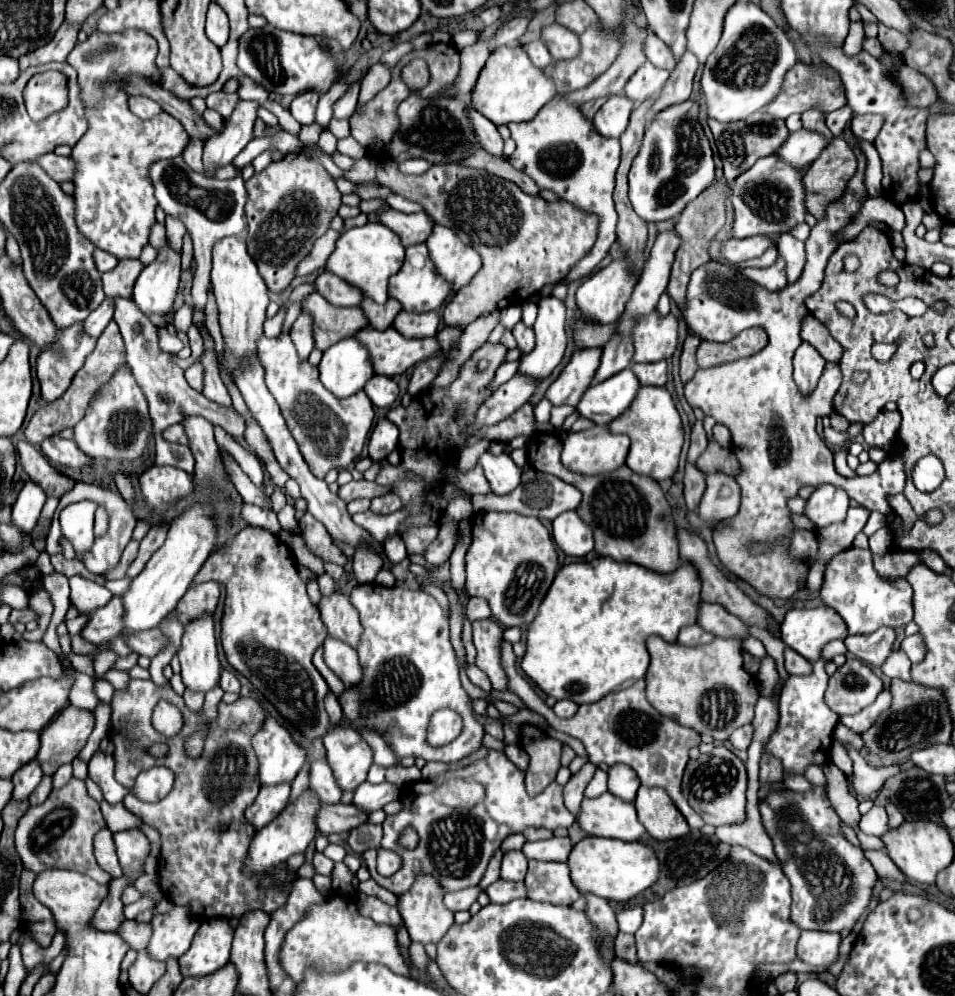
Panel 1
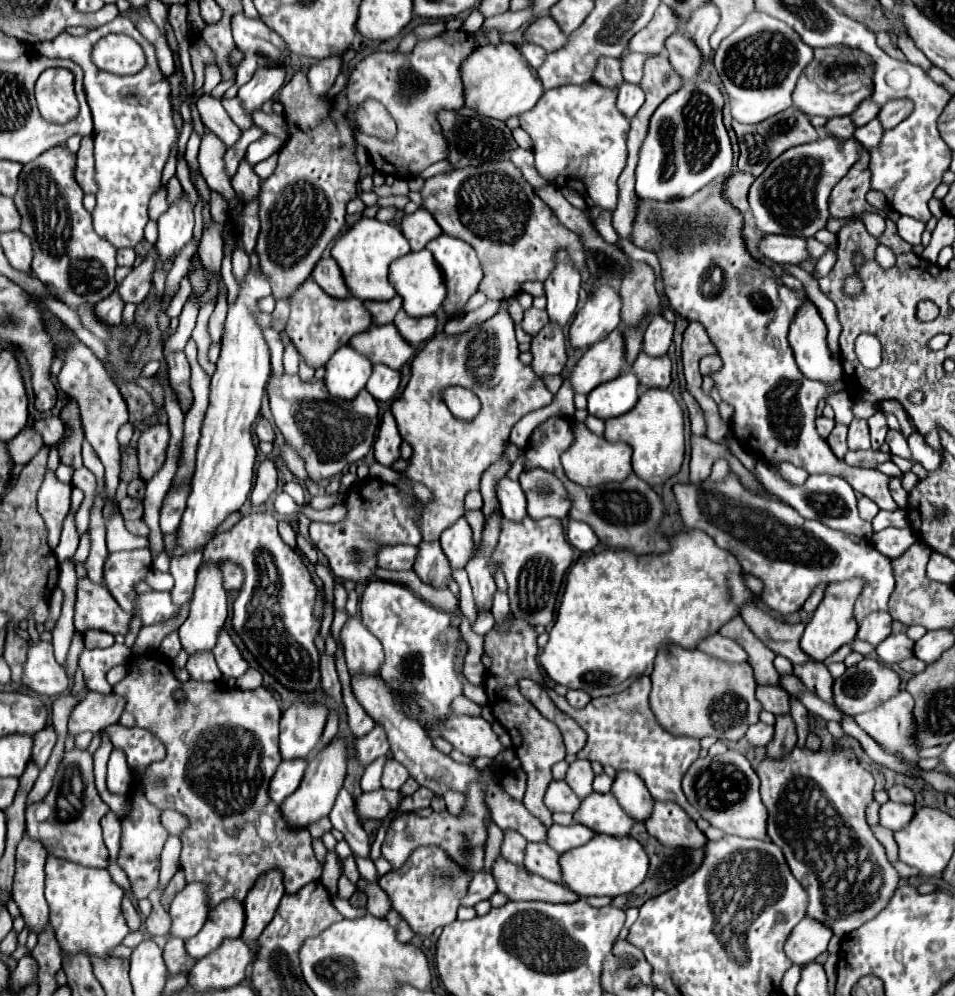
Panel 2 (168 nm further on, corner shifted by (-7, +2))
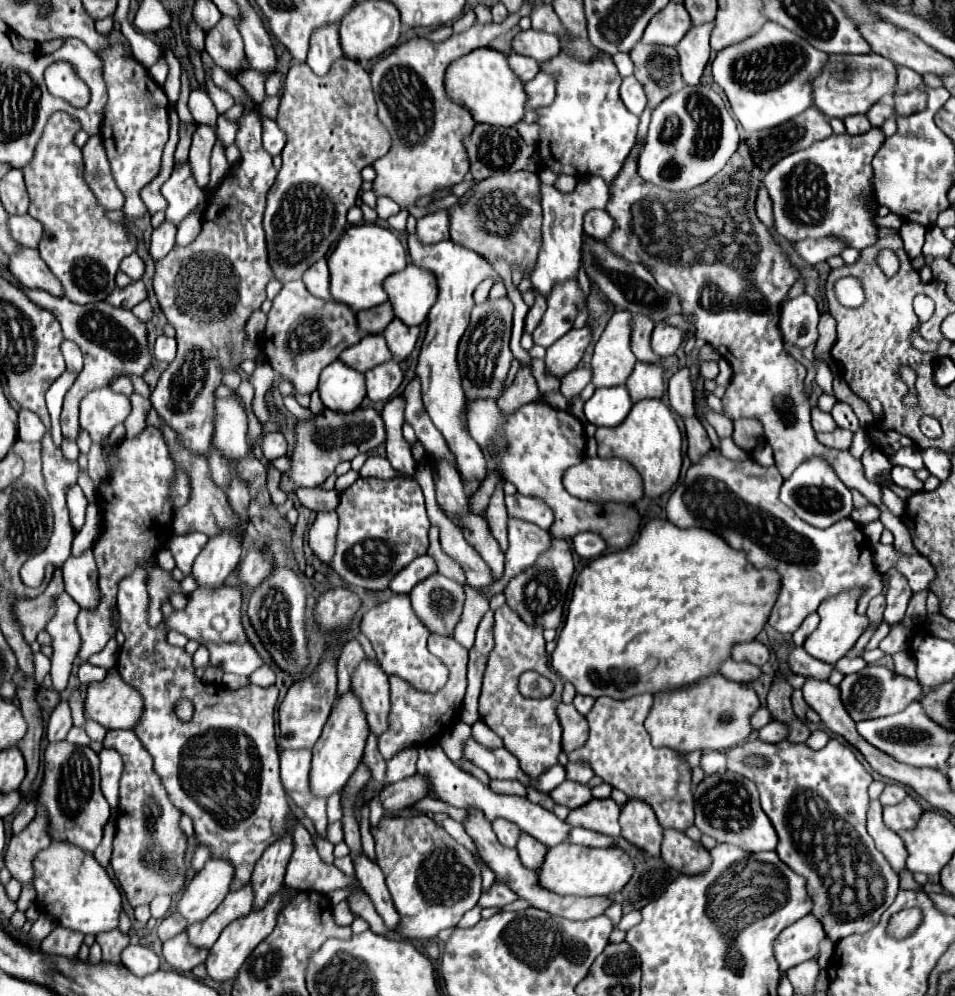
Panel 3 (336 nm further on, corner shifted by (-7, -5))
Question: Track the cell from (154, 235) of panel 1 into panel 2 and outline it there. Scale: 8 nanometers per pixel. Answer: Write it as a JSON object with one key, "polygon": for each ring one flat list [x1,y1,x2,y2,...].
{"polygon":[[161,184,159,190,151,196,151,202,149,202,149,218,151,218,151,220,157,220,167,208,169,208,169,202,167,202,167,188]]}

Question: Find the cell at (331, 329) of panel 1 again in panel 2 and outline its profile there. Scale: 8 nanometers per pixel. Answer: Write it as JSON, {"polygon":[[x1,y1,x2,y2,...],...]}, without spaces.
{"polygon":[[311,278,301,284,297,292,293,292,293,300,289,300,289,310,291,314,285,326,285,334,289,336,305,364,313,370,325,366,327,360,351,340,351,336,365,332,371,326,371,316,359,298,331,298]]}

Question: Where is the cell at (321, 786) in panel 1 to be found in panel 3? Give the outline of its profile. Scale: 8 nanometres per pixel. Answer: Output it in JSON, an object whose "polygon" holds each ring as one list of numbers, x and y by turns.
{"polygon":[[363,851,353,859,353,865,355,865,357,881,361,883,361,887,365,889,365,893,373,901,377,913,385,919,385,925,391,931,397,929,399,915,393,907,393,901,391,901,391,895,387,891,387,883,385,883,385,875,383,875,381,867,375,861,371,861]]}

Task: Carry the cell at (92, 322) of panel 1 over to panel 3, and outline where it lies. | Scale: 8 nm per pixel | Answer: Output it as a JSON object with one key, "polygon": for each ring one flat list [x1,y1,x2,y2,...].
{"polygon":[[163,223,159,229,153,231,153,239,151,239,151,249,149,255,153,259,153,263,161,261,175,245,175,233,177,229,171,223]]}

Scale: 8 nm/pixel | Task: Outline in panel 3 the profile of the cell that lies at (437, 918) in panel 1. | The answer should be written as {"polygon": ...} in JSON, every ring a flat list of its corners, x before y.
{"polygon":[[415,815,409,819,403,817,383,817,377,829,371,829,375,837,377,865,385,873,389,893,393,897,395,909,401,917,395,933,401,939,435,939,441,929,457,927,461,917,473,909,481,895,481,871,475,865,473,855,449,837,439,825,435,825,427,815]]}

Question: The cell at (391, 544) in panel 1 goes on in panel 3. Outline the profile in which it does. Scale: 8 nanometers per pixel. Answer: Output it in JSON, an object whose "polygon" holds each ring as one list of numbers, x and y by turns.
{"polygon":[[359,477,341,493,337,507,339,529,331,569,347,583,367,591,383,591,389,579,429,547,427,531,431,527,425,499,415,479,363,479]]}

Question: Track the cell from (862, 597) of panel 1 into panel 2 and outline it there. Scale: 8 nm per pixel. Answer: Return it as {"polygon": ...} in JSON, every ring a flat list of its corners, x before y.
{"polygon":[[729,472,729,480,721,480,721,484,713,484,711,478,701,484,675,484,673,494,683,524,703,530,717,546,735,554,743,570,763,582,761,602,781,616,799,612,817,584,843,582,855,576,867,582,855,602,857,622,875,610,887,610,887,600,895,588,893,568,891,560,883,556,873,542,837,532,819,520,807,520,789,504,747,490,733,472]]}

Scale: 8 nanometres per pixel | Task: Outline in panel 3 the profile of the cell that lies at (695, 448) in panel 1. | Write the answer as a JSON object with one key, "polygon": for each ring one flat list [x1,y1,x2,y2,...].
{"polygon":[[683,367,679,369,671,379,669,379,669,401,671,407,683,417,693,417,695,415,695,397,693,397,693,385,689,381,689,369]]}

